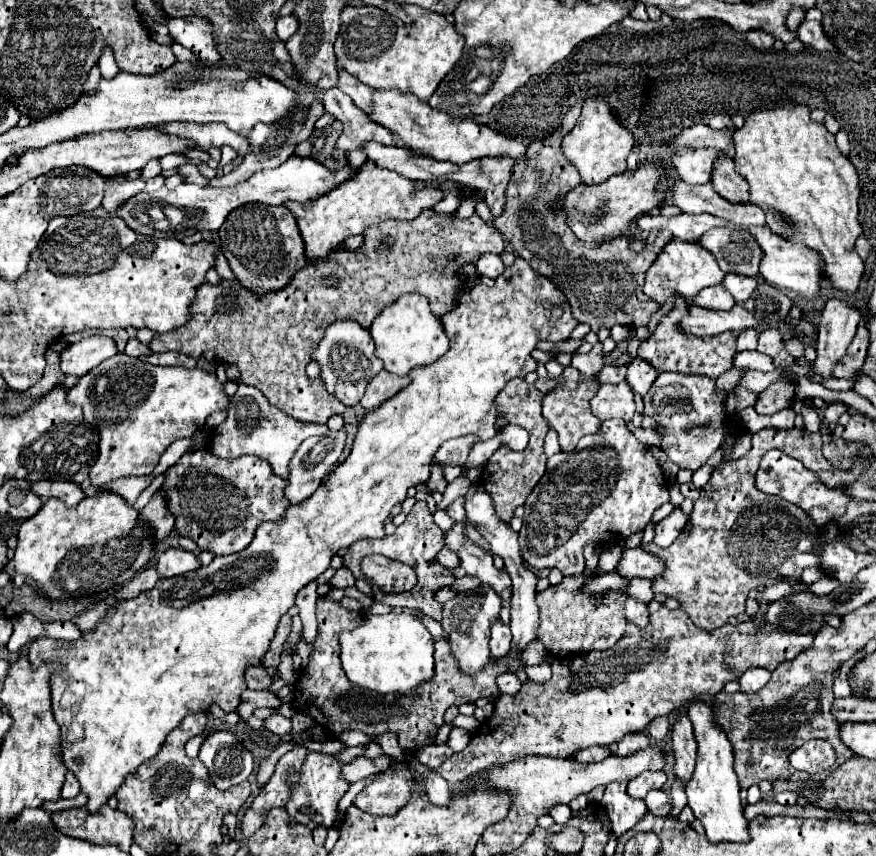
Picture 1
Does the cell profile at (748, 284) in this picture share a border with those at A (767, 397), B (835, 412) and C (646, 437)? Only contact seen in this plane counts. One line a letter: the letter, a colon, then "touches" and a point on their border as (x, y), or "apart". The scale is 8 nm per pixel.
A: apart
B: apart
C: apart

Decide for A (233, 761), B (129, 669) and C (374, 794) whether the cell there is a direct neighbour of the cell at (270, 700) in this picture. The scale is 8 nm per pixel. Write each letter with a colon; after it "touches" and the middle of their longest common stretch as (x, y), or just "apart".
A: apart
B: touches (240, 698)
C: apart

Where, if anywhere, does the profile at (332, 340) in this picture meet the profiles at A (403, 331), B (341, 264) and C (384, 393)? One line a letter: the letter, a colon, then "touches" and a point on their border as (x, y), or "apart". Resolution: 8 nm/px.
A: touches (374, 348)
B: touches (329, 326)
C: touches (366, 384)

